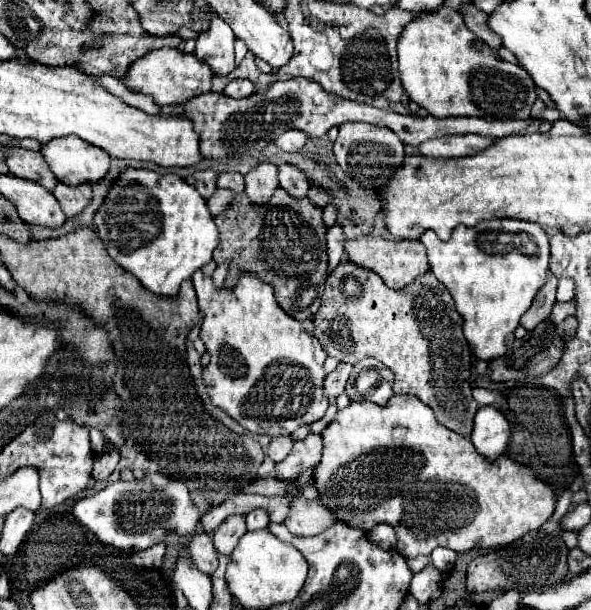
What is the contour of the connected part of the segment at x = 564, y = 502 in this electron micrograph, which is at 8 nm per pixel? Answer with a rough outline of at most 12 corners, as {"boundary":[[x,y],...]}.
{"boundary":[[567,489],[557,501],[551,521],[557,521],[569,511],[573,491]]}

